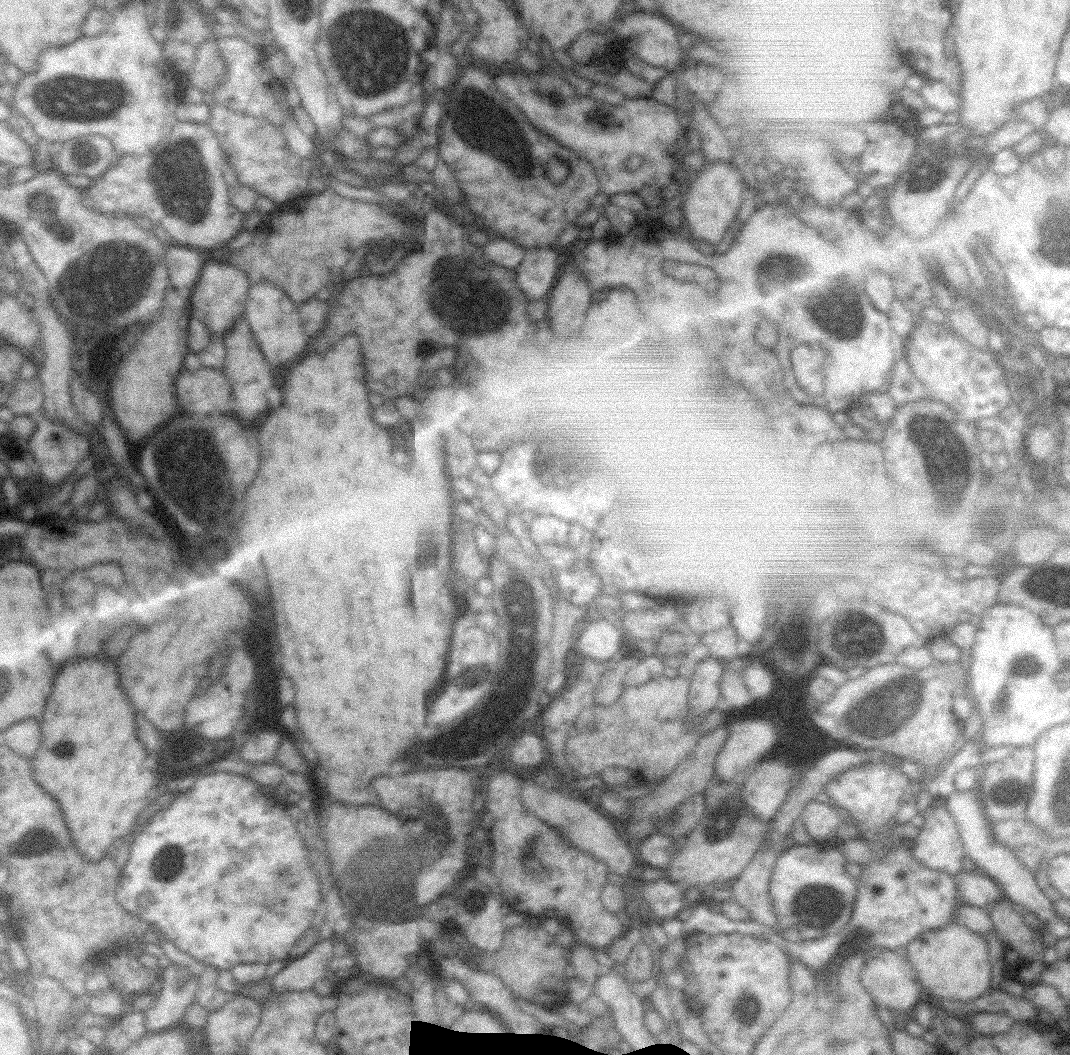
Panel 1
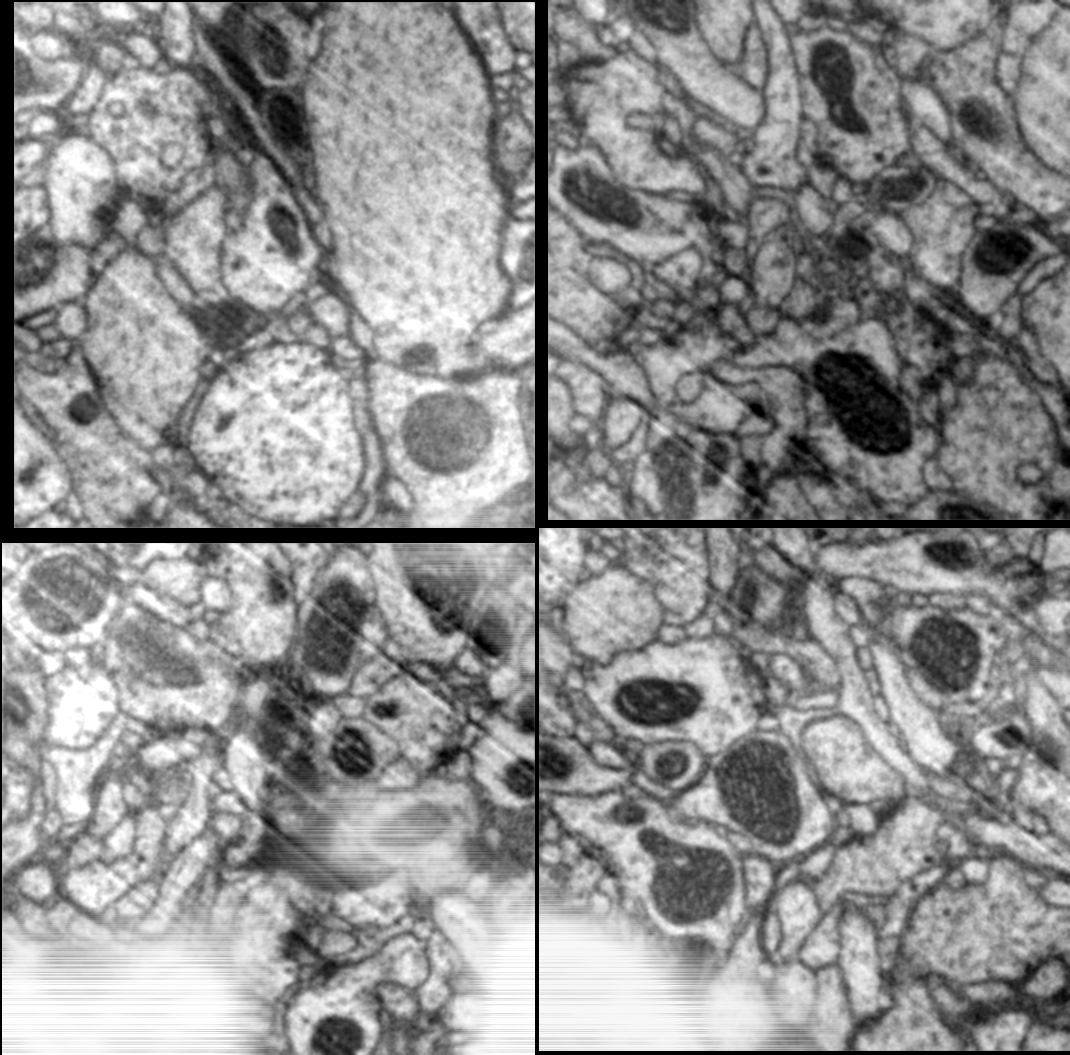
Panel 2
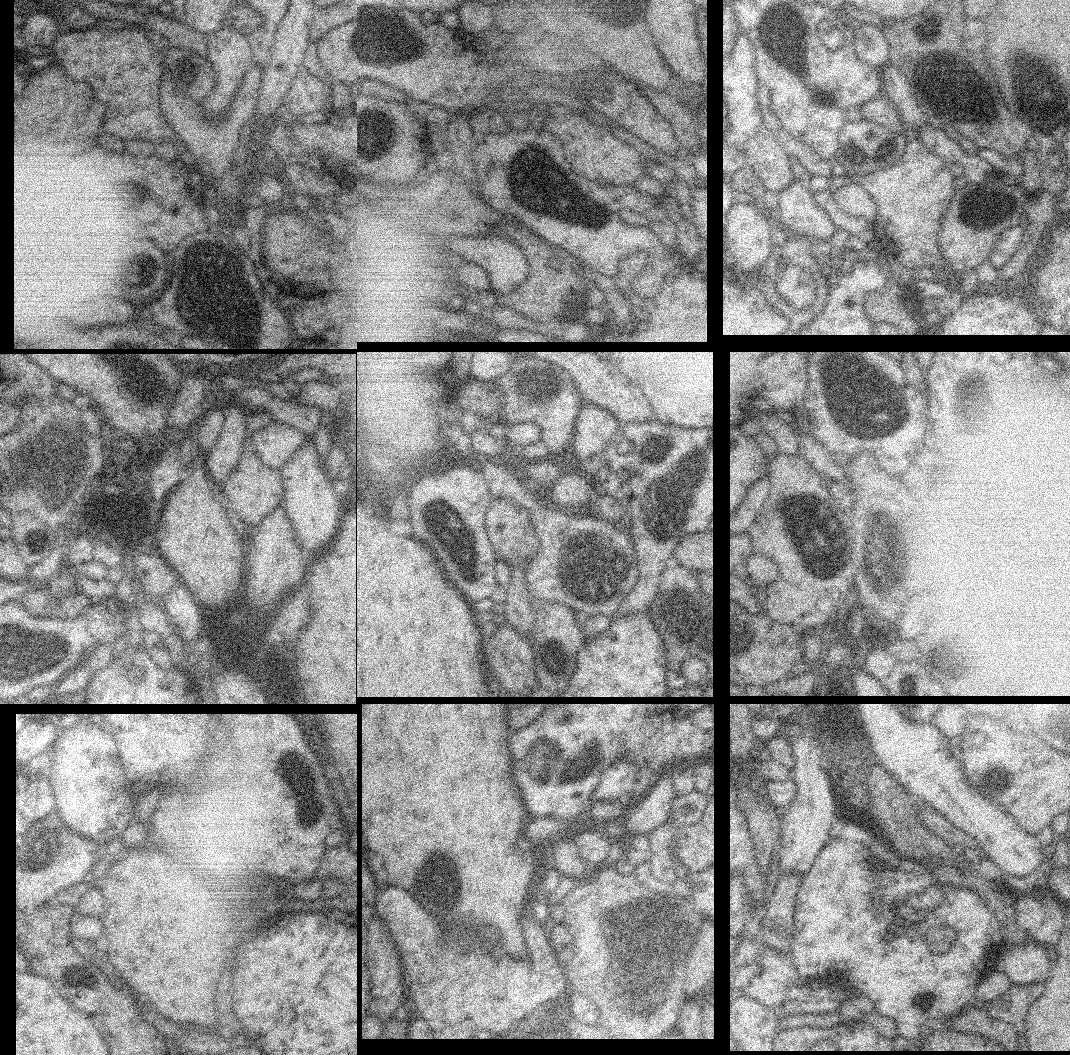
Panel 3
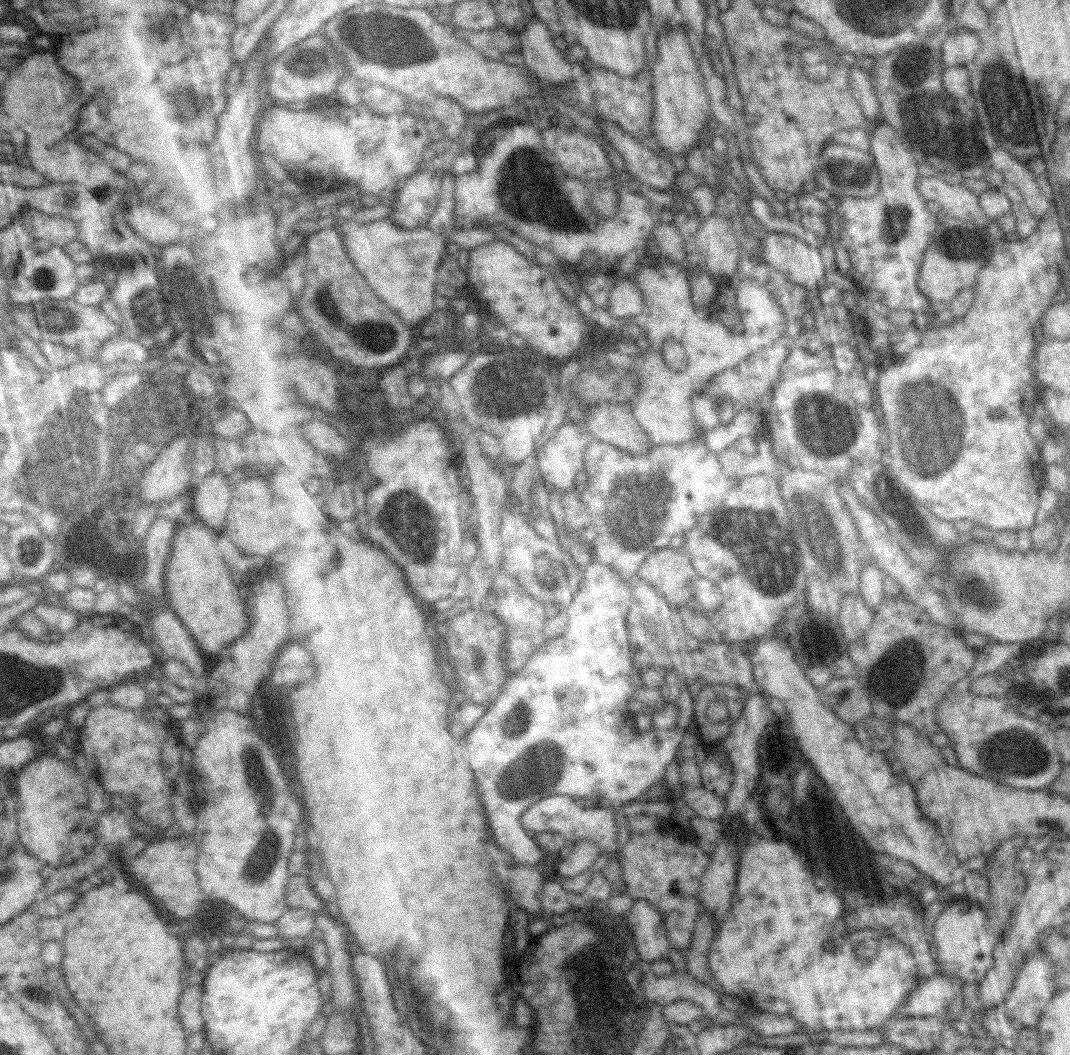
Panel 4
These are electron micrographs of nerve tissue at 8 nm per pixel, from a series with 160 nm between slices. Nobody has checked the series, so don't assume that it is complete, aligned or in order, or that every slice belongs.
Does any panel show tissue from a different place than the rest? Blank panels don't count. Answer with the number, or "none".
none

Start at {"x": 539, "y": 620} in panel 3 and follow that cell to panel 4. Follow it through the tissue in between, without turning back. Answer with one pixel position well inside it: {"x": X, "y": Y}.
{"x": 526, "y": 617}

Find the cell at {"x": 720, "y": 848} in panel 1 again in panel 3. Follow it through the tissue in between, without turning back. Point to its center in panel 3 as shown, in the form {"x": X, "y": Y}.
{"x": 778, "y": 974}

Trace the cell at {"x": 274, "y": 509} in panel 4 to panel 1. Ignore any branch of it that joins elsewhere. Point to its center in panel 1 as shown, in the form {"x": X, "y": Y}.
{"x": 204, "y": 393}

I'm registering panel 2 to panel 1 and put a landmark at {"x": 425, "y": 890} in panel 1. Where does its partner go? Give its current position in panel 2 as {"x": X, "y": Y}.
{"x": 483, "y": 494}

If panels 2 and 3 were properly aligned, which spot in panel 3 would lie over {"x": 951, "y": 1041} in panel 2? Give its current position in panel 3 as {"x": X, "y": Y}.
{"x": 410, "y": 525}

